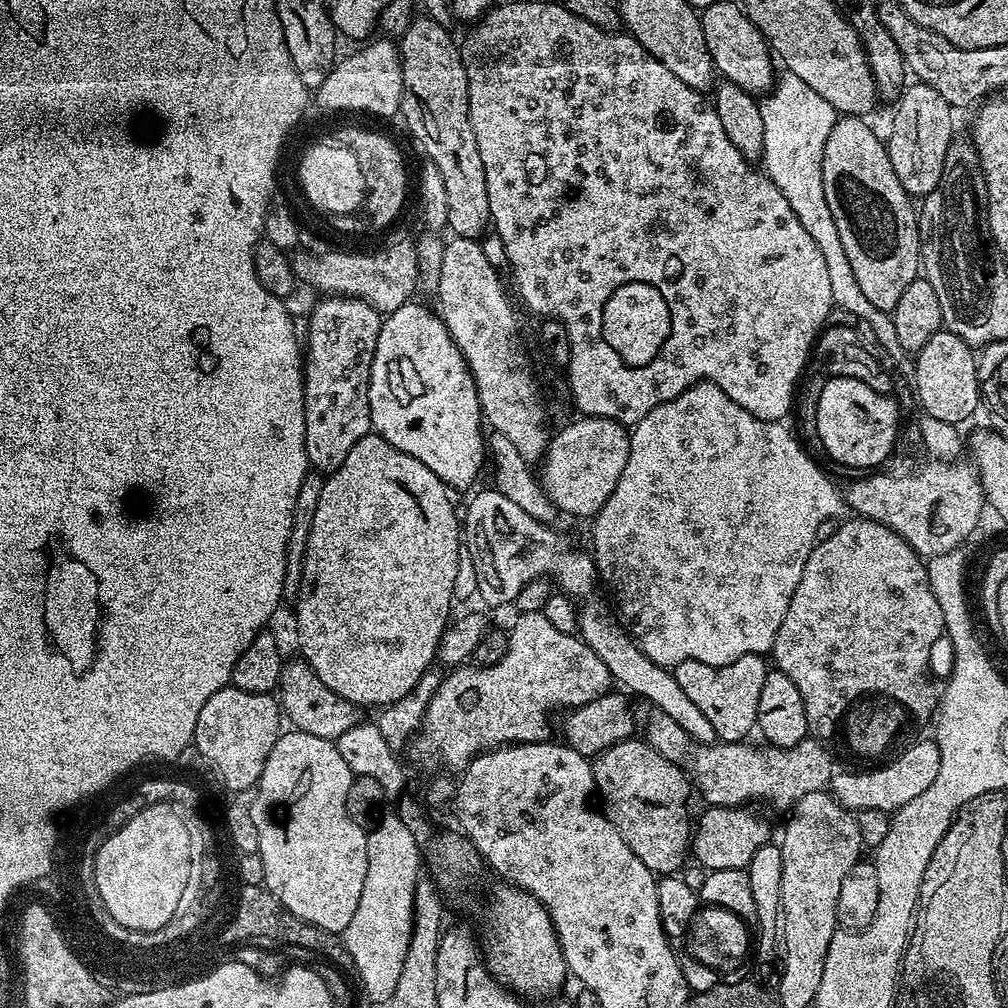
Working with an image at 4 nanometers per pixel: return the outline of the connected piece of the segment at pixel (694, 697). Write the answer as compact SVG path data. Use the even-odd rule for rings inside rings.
M743 656L742 658L738 658L734 662L730 662L726 666L710 666L706 662L694 662L693 660L684 660L676 669L674 673L676 675L676 680L678 685L682 688L683 693L690 698L690 701L694 702L694 705L698 706L699 710L702 710L702 715L710 722L710 725L713 726L716 731L717 741L720 742L740 742L745 739L744 736L748 731L753 731L756 728L756 715L758 714L758 698L762 695L762 682L766 682L766 674L769 672L769 665L764 665L766 662L764 656Z

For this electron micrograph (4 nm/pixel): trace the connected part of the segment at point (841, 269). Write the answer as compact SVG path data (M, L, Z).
M787 70L782 74L765 95L766 100L763 99L760 104L764 150L762 166L765 175L778 186L778 190L782 191L783 197L790 203L790 208L798 216L799 222L822 251L829 271L833 305L862 320L887 356L894 362L900 362L907 359L908 354L898 342L892 315L871 305L867 301L866 294L859 289L858 280L854 277L825 198L825 187L822 184L822 155L825 153L830 130L838 119L838 113L827 100L811 90L802 78Z

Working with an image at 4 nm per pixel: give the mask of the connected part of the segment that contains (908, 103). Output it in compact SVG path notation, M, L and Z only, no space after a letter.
M917 81L909 83L897 99L890 136L886 138L894 174L909 196L923 198L936 189L945 168L946 150L952 141L954 109L932 86Z

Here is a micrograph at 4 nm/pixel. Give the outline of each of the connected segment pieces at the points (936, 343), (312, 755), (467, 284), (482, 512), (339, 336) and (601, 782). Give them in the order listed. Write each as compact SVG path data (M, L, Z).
M941 330L922 346L920 352L915 353L916 360L916 384L914 383L914 396L921 404L923 415L930 418L938 418L941 422L950 422L951 424L963 425L963 420L968 420L979 409L982 404L982 377L978 371L978 356L974 349L958 334Z
M297 730L289 731L274 742L274 750L270 750L270 758L266 758L266 766L254 789L256 797L252 809L254 823L258 826L264 884L290 914L327 932L341 934L358 907L367 868L368 832L360 829L363 828L361 821L356 820L346 806L346 794L354 775L333 741Z
M457 236L444 245L442 274L434 300L440 303L438 314L450 330L452 341L466 358L485 423L507 437L524 460L536 464L548 451L552 430L548 428L544 400L500 278L501 273L490 266L479 239Z
M495 488L480 491L468 504L466 514L462 516L462 534L466 554L472 560L474 578L481 598L490 606L508 605L515 598L523 586L536 579L549 578L565 595L583 602L593 596L598 588L598 573L595 559L584 549L571 546L569 540L562 534L554 531L551 525L540 522L528 512L521 509L510 498L500 494Z
M329 295L312 312L312 317L308 320L308 344L306 340L306 351L302 356L302 367L304 370L304 417L306 418L306 454L309 465L321 474L327 474L338 470L342 462L346 459L346 454L358 438L369 435L373 431L372 419L370 418L370 374L372 373L372 363L374 362L374 350L378 346L378 334L382 323L381 313L377 312L374 306L370 306L364 300L359 300L353 296Z
M633 738L611 744L605 752L595 757L592 782L605 818L618 830L618 834L622 834L622 838L626 838L626 846L630 846L630 850L642 858L642 866L649 868L657 877L679 873L684 864L684 855L689 855L694 831L693 821L688 821L690 780L684 769L671 764L643 739Z

